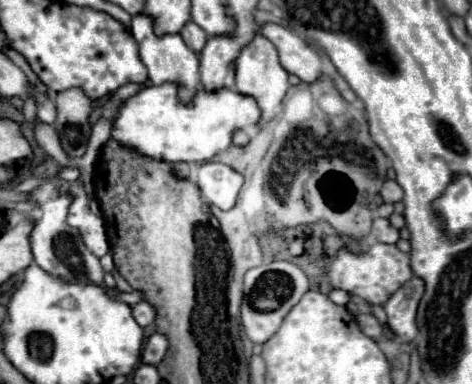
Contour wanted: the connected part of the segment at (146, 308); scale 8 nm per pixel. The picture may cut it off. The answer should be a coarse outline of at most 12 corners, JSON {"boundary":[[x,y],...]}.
{"boundary":[[151,303],[133,305],[133,317],[141,327],[155,321],[157,311]]}

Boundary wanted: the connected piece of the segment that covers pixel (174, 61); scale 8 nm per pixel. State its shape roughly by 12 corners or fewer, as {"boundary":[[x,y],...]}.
{"boundary":[[131,17],[131,35],[155,85],[177,81],[181,101],[199,89],[199,57],[179,33],[155,35]]}

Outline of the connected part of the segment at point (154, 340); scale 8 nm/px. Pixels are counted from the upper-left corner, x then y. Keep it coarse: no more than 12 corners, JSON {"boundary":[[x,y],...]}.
{"boundary":[[153,333],[143,349],[143,363],[159,365],[165,357],[169,339]]}

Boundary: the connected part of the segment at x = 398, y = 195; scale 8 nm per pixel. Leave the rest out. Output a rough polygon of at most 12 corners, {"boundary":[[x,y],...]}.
{"boundary":[[385,181],[381,197],[385,203],[403,199],[403,189],[397,181]]}

